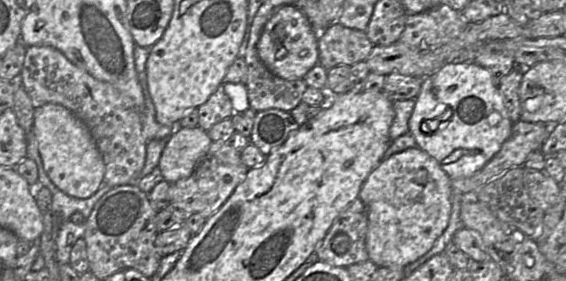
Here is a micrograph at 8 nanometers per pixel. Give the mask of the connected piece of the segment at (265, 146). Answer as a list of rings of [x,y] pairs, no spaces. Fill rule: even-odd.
[[[268,109],[256,114],[250,143],[255,145],[265,156],[283,144],[291,132],[300,125],[290,112],[279,109]]]

